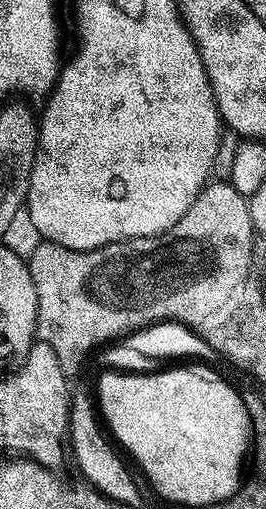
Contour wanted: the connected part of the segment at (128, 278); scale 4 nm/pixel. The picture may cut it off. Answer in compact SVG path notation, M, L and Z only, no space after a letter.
M226 180L214 181L203 186L189 211L185 211L185 215L161 235L134 237L89 251L77 251L44 241L37 251L33 251L29 264L37 287L35 331L42 344L53 347L64 373L74 375L82 367L90 349L98 350L116 339L126 338L136 329L146 329L160 321L181 325L201 321L203 313L211 313L211 309L231 293L231 285L235 285L235 281L243 277L243 269L247 269L250 230L247 211L239 200L238 191Z

